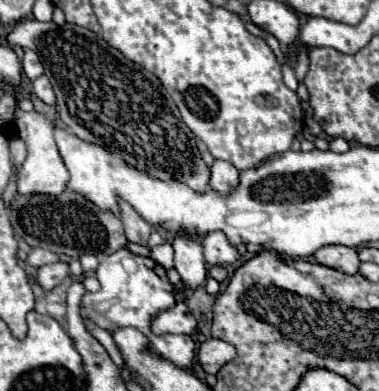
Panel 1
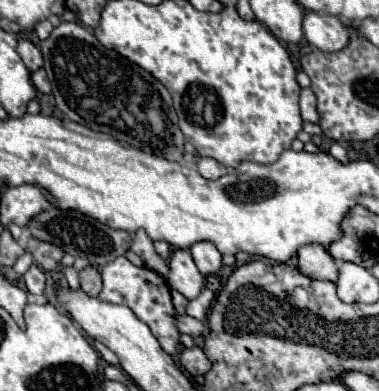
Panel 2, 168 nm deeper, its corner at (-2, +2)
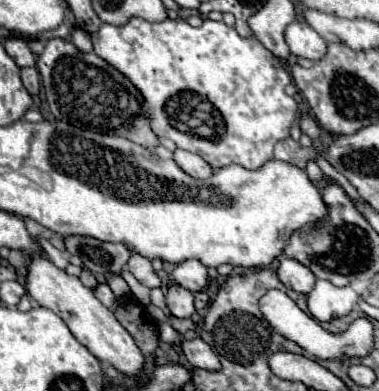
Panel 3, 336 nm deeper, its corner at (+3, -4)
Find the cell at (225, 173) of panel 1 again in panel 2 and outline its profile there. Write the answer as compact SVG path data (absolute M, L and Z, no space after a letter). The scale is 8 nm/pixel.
M199 158L199 160L197 160L197 172L199 172L203 178L215 180L215 178L227 174L227 168L225 168L223 164L219 164L217 160L213 160L213 158Z

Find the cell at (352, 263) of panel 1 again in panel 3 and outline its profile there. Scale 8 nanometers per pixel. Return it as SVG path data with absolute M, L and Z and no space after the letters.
M280 258L278 264L278 278L284 282L284 286L308 294L314 288L314 274L302 266L302 262L294 262L294 258Z

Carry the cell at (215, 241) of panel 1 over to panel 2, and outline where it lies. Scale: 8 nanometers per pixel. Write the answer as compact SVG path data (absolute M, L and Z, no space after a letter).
M199 242L199 244L193 244L189 248L191 252L191 258L197 266L197 270L203 274L203 276L209 276L209 274L217 274L221 270L221 254L219 250L211 244L211 242Z

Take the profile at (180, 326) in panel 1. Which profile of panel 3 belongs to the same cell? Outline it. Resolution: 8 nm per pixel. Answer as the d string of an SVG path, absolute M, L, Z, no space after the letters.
M198 336L194 340L182 340L182 350L192 366L198 366L204 370L218 370L220 368L220 360L212 352L212 348Z

